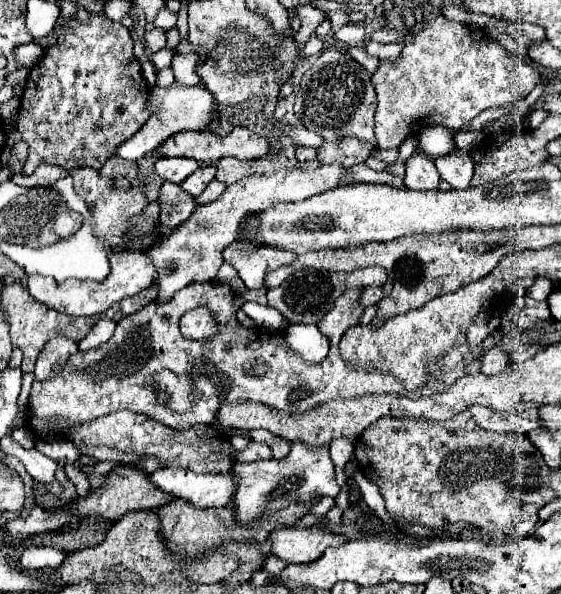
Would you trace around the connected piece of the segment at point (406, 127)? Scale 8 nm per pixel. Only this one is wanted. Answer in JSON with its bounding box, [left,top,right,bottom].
[372,17,542,149]

